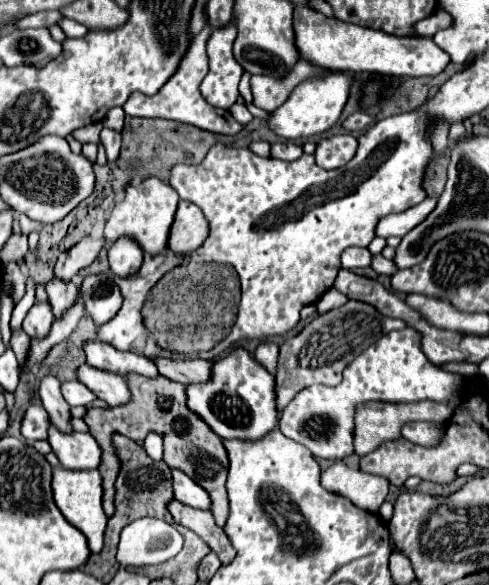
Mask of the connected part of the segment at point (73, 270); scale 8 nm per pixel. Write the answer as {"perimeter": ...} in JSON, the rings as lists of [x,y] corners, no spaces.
{"perimeter":[[[90,236],[80,240],[74,248],[58,256],[58,262],[54,266],[54,278],[64,282],[72,280],[84,266],[90,266],[94,262],[102,246],[104,246],[104,240],[94,240]]]}

